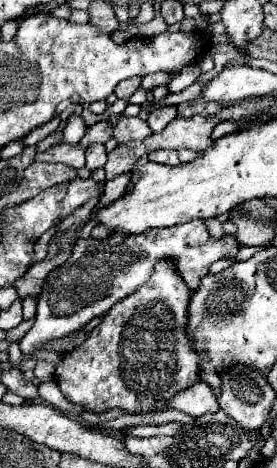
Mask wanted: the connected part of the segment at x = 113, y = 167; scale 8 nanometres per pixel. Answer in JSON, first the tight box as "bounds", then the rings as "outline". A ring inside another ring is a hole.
{"bounds":[105,144,137,180],"outline":[[[119,144],[115,150],[109,152],[109,158],[107,158],[107,164],[105,164],[105,174],[107,174],[107,180],[123,174],[123,172],[129,172],[133,168],[133,164],[137,162],[137,154],[133,154],[133,146],[131,144]]]}

